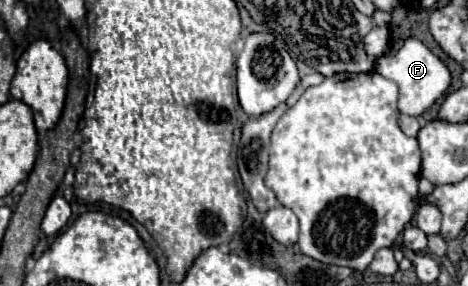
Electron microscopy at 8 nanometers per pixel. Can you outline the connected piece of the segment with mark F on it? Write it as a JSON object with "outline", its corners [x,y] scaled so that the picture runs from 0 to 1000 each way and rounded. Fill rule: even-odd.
{"outline":[[[885,126],[868,133],[850,182],[808,196],[803,217],[799,217],[799,252],[808,252],[812,266],[821,266],[821,273],[850,294],[850,308],[855,308],[850,378],[855,378],[859,399],[872,399],[872,406],[897,406],[906,385],[915,385],[953,322],[953,308],[962,294],[962,252],[949,231],[949,217],[936,210]]]}

